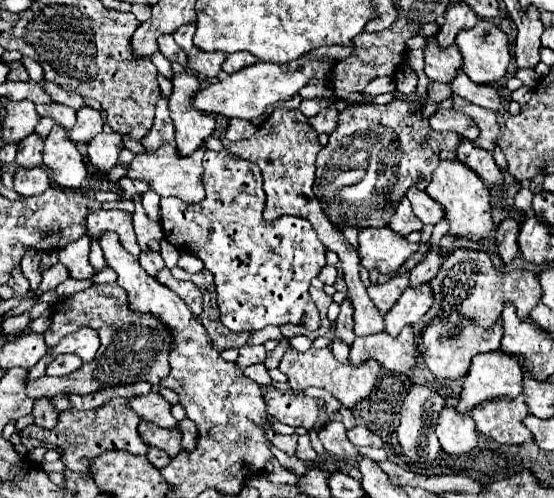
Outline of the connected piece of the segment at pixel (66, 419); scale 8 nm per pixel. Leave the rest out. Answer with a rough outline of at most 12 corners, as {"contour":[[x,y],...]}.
{"contour":[[128,399],[60,413],[48,431],[22,435],[62,449],[66,469],[90,475],[90,459],[122,449],[146,455]]}

